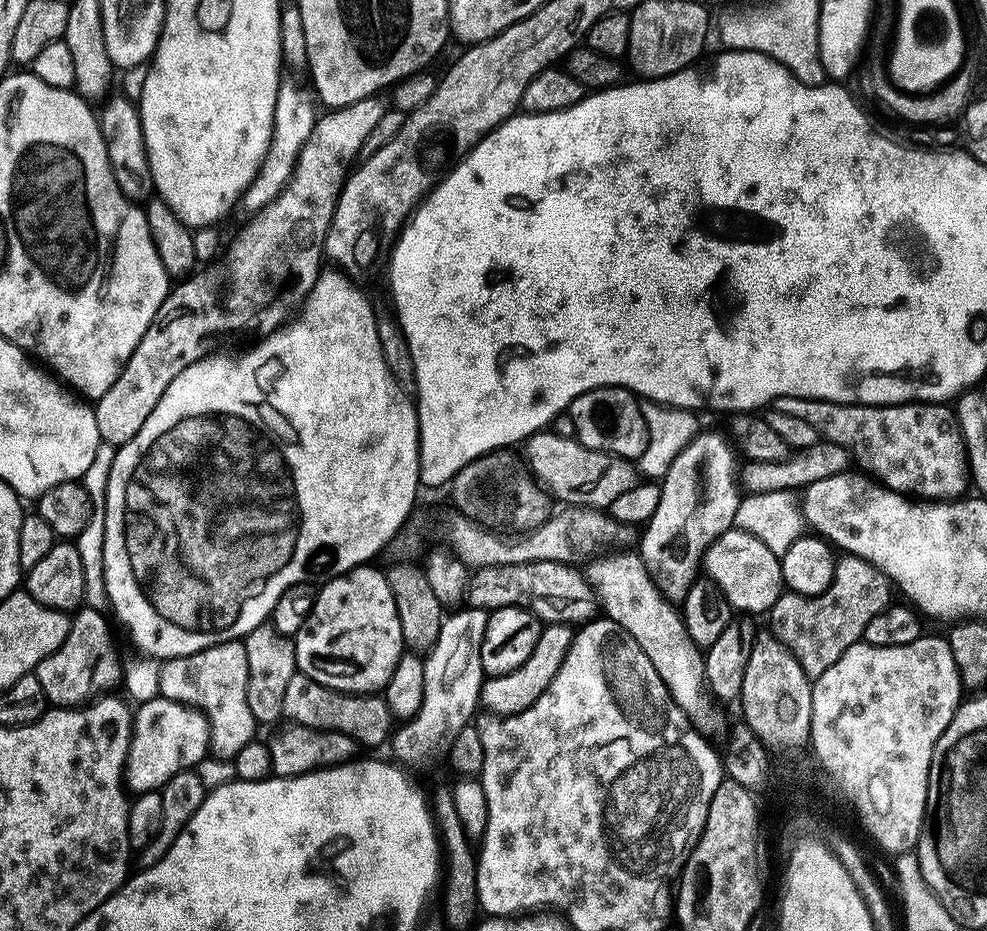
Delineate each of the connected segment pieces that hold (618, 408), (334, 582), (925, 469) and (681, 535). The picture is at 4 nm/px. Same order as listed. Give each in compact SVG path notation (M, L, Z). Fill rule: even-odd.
M594 388L575 396L566 412L571 417L571 431L582 446L623 456L632 462L648 445L648 426L640 405L636 393L626 388Z
M357 566L342 576L331 577L328 585L316 593L316 601L306 618L306 622L297 630L296 666L299 672L314 678L327 688L353 694L376 694L390 682L396 664L405 655L402 638L402 622L398 618L398 606L394 606L394 594L383 571L373 566Z
M780 396L774 402L775 411L789 412L796 418L802 418L802 422L810 422L814 430L825 441L830 438L848 438L844 436L844 428L848 428L850 422L864 424L864 428L858 428L860 436L866 436L866 428L870 422L870 430L874 430L878 414L880 414L880 450L874 448L874 470L871 475L885 488L891 488L894 492L903 492L912 498L923 498L928 502L947 502L963 497L967 488L970 488L970 469L968 467L968 451L964 445L964 435L960 429L960 422L956 419L956 413L944 402L913 402L910 404L894 404L891 406L869 406L867 404L839 404L829 400L811 400L810 398L798 398L797 396Z
M701 431L681 452L666 470L660 484L661 500L652 517L646 522L648 529L640 540L638 555L648 567L648 573L656 582L656 587L673 602L683 601L698 579L704 553L719 536L736 523L736 511L742 499L741 493L732 486L730 480L730 460L732 452L728 444L716 432Z

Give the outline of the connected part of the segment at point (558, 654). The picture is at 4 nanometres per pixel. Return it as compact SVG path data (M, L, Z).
M548 624L541 631L530 658L526 658L526 662L522 662L522 666L518 666L512 672L507 672L504 676L490 676L485 679L484 685L480 688L479 707L485 713L503 718L516 716L522 710L534 706L534 702L538 702L538 698L546 690L546 686L550 686L554 674L558 674L573 635L573 629L567 624Z

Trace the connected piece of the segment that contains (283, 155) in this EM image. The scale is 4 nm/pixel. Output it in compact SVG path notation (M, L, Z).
M288 82L281 83L280 93L276 95L276 122L272 127L272 145L260 173L252 180L247 192L242 197L243 207L249 208L249 213L255 214L264 208L284 188L288 177L292 175L292 167L296 164L297 154L306 138L310 138L312 127L316 125L317 113L312 113L311 106L306 102L302 93Z

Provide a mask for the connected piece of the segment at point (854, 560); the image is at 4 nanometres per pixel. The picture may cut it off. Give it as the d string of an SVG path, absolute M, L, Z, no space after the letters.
M851 554L841 555L836 562L836 577L825 592L817 596L799 596L797 592L788 590L778 598L778 602L774 602L770 613L771 635L792 653L805 676L818 677L822 670L834 666L849 646L861 643L866 622L870 622L870 618L890 602L888 588L888 577L867 560Z

